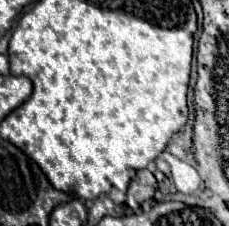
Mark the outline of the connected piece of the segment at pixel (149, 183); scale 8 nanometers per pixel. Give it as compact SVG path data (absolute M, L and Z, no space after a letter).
M148 169L138 170L127 189L127 206L133 210L141 210L141 205L153 198L157 187L156 178Z

